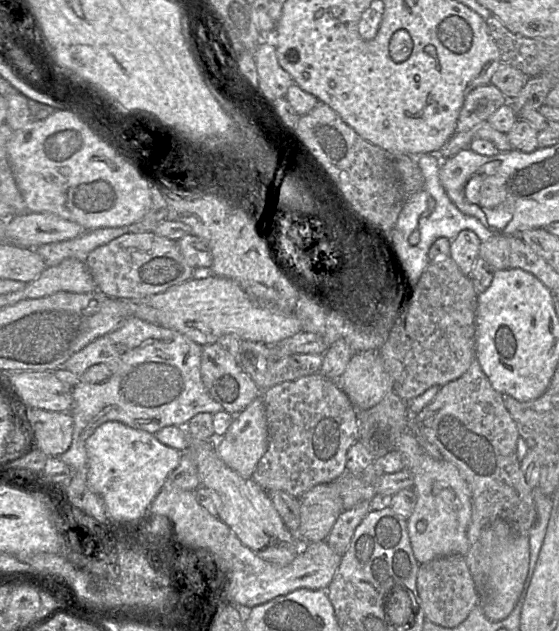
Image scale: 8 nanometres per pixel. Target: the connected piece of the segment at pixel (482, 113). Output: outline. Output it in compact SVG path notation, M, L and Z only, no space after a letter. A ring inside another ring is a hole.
M492 84L473 89L465 98L457 120L456 132L466 132L488 118L508 99Z

